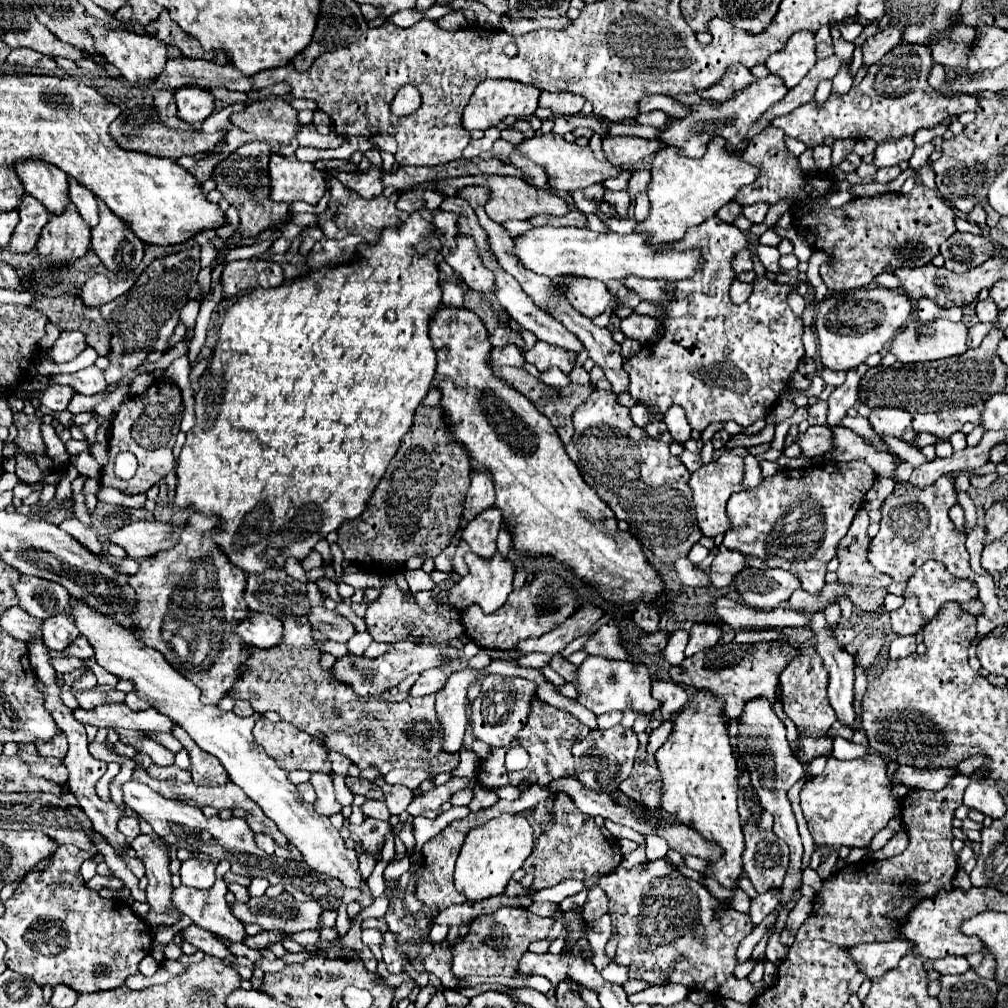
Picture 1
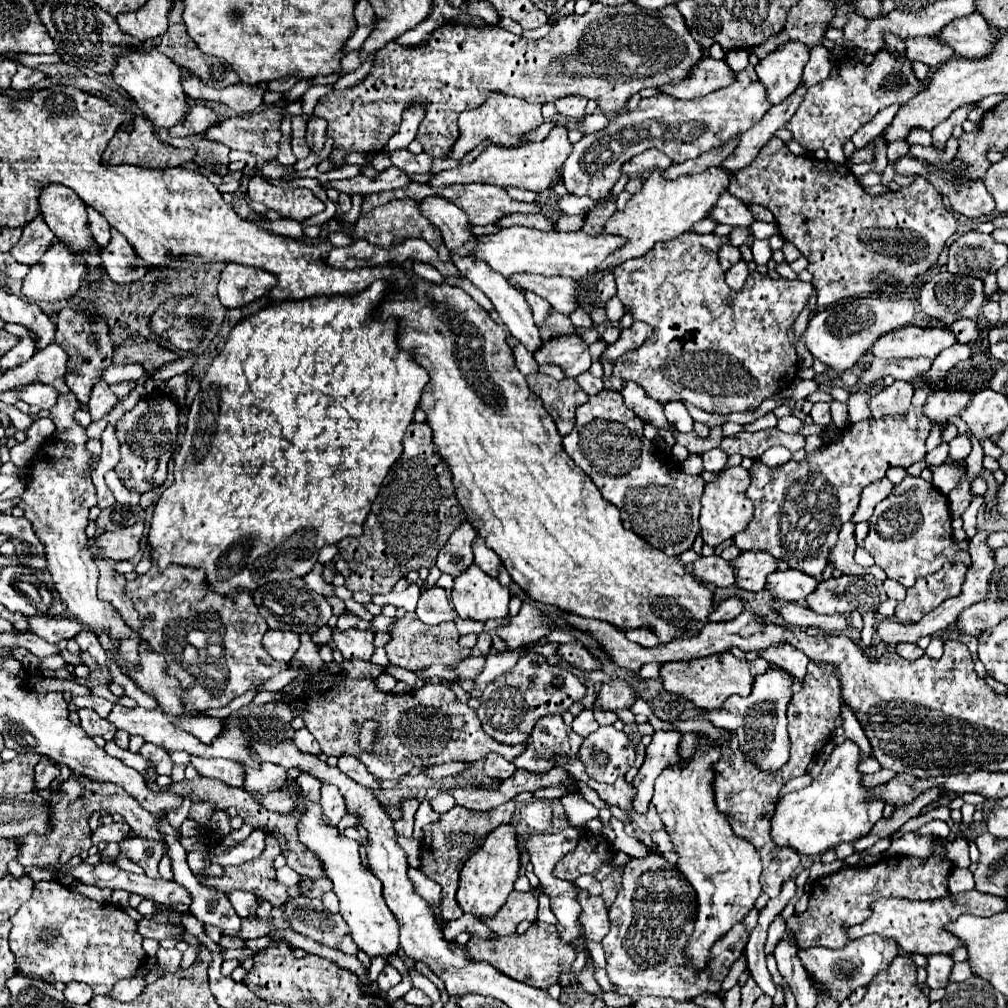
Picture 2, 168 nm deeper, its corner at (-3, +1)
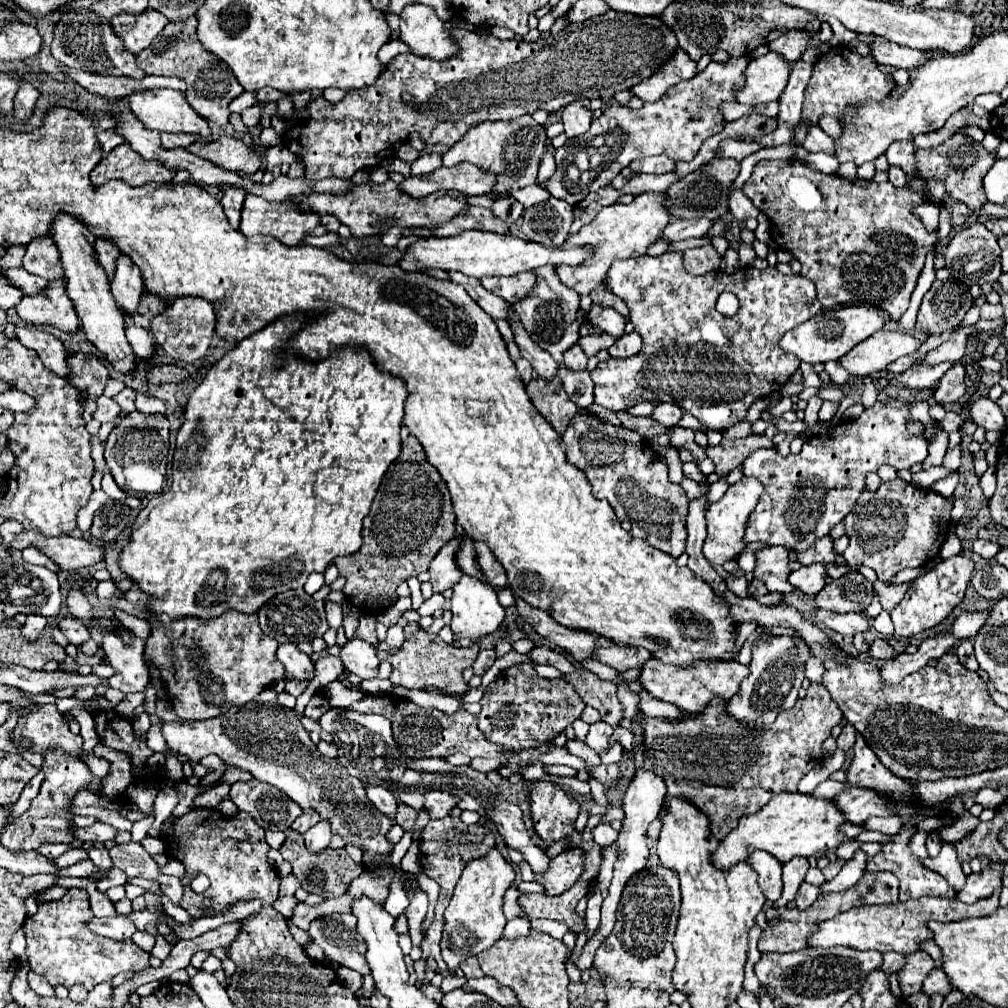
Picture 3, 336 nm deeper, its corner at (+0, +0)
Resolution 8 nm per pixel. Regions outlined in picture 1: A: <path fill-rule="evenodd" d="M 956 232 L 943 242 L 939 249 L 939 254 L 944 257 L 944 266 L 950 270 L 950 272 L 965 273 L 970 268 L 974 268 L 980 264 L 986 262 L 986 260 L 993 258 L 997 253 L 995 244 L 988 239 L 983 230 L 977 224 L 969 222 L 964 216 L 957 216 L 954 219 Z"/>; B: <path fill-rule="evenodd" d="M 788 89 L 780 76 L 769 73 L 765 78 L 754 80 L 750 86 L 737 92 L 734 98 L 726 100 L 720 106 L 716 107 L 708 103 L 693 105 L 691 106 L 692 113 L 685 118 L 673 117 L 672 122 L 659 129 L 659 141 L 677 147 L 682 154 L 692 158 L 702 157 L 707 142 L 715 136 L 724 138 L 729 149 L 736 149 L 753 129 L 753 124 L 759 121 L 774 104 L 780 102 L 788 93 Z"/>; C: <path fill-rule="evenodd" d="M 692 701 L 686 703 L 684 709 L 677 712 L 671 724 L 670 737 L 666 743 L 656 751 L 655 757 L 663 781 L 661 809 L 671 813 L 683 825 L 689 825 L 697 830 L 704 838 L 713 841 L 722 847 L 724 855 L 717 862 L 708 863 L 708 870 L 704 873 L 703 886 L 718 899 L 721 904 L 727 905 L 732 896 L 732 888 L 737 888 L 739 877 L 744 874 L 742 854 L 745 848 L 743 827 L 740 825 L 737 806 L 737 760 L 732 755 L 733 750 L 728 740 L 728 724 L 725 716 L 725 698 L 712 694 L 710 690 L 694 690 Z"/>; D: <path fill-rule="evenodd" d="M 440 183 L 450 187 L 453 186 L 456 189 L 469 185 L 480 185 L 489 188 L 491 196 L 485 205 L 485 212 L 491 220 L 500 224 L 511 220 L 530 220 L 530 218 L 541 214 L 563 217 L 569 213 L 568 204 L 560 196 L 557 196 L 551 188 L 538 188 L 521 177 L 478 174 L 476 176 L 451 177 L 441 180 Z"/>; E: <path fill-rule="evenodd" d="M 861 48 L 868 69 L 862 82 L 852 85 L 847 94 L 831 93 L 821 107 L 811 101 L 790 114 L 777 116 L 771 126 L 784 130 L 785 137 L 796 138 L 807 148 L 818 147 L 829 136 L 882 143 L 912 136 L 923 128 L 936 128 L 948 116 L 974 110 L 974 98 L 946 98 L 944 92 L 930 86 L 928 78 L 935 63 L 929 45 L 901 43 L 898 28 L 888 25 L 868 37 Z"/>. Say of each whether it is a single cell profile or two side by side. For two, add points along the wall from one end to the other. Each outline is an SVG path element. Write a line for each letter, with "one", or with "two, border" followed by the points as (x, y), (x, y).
A: two, border (957, 231), (970, 232), (977, 235), (984, 234)
B: one
C: one
D: one
E: two, border (900, 43), (896, 44), (868, 69)

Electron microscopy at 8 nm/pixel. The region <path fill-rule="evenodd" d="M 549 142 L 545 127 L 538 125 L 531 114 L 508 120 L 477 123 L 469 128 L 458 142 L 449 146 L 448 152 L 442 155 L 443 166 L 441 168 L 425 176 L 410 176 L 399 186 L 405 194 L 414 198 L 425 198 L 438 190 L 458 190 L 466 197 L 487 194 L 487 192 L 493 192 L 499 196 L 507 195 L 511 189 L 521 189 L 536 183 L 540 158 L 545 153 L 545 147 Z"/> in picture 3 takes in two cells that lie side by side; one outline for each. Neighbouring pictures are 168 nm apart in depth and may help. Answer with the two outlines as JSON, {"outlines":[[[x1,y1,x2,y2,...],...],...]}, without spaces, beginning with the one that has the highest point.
{"outlines":[[[531,114,508,120,484,121,469,128,458,142,449,146,448,152,442,155,443,166,470,162,497,177,493,193,507,195,511,189,521,189,536,183,540,158,549,142,545,127,538,125]],[[470,162,451,167,441,166,425,176,410,176,401,182,400,189,414,198,425,198,438,190,458,190,466,197,492,193,497,177]]]}

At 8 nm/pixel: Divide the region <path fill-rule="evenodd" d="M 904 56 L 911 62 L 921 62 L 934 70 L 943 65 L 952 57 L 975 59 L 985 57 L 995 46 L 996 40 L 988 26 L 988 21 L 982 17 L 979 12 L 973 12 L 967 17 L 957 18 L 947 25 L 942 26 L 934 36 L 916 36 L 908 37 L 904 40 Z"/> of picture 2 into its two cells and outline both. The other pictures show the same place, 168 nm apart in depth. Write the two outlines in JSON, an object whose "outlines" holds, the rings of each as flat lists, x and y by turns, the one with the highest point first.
{"outlines":[[[979,12,950,21,934,34,934,40,952,49,952,57,969,60,985,57,996,43,988,21]],[[934,36,908,37,904,40,904,56,911,62,921,62,934,70,953,56,953,50,938,44]]]}

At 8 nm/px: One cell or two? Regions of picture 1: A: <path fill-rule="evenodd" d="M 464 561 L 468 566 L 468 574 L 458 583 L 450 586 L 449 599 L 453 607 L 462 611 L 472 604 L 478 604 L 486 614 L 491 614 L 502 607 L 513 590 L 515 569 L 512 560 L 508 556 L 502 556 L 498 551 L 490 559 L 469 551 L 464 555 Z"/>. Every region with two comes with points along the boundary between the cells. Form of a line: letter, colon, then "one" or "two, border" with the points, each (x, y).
A: one

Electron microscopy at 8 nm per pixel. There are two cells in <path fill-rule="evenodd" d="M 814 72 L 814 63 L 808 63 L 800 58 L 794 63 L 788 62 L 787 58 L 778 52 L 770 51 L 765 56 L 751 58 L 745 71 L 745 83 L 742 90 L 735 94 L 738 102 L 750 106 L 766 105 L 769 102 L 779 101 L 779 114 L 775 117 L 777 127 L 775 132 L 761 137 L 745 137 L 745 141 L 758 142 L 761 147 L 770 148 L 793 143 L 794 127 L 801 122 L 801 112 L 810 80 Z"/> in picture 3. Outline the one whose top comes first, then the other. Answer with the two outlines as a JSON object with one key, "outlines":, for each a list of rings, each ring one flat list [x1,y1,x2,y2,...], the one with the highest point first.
{"outlines":[[[778,52,751,58,745,71,742,90,735,94,738,102,750,106,779,101,791,72,791,63]],[[800,58,791,63,791,72,784,89,784,93,779,99,779,114,775,117,777,127,775,132,761,137,745,137,745,141,758,142,761,147,770,148,793,143,794,127,801,122,801,112,810,80,814,72,814,63,808,63]]]}

